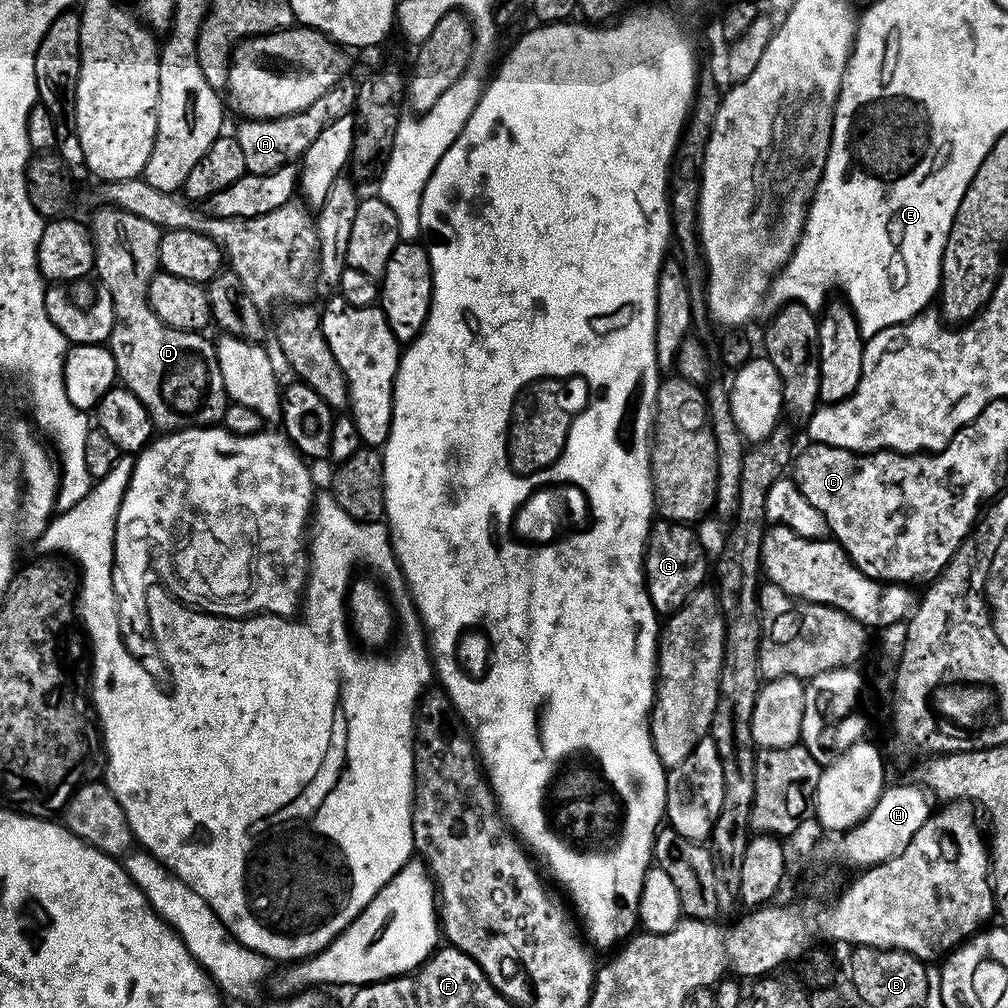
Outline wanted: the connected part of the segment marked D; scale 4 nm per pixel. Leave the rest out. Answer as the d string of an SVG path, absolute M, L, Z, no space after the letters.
M100 206L93 212L96 213L92 216L90 231L92 248L96 251L94 276L100 279L99 283L103 288L110 290L110 298L114 302L114 330L106 346L114 354L119 383L143 402L153 425L161 433L219 425L230 401L224 384L220 388L220 394L214 394L214 380L222 378L222 374L216 374L220 367L215 343L211 339L208 341L200 332L187 332L166 326L166 322L162 322L162 318L158 318L158 314L154 314L154 310L148 305L148 287L160 268L161 228L154 222L146 222L146 218L138 218L138 214L130 214L121 208Z

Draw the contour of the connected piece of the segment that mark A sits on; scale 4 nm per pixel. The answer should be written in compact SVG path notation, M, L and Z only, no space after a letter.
M341 82L328 89L322 98L318 98L306 110L296 112L292 116L282 118L244 118L241 124L234 129L238 146L242 146L242 158L246 162L246 173L257 176L270 174L282 166L299 161L304 151L322 134L324 127L334 118L351 113L356 102L357 85Z

